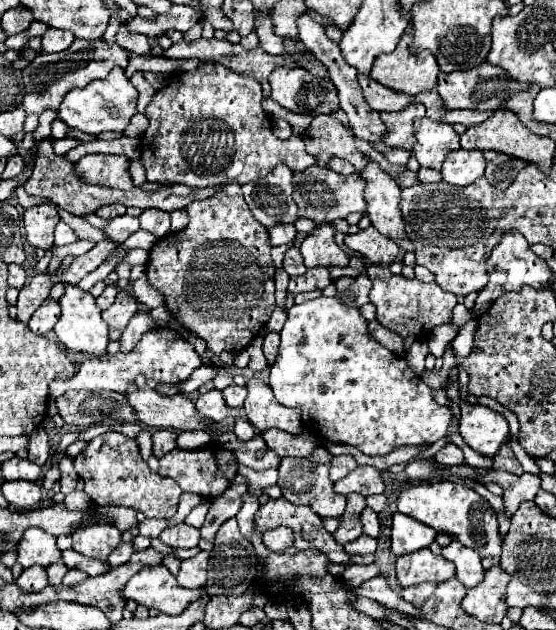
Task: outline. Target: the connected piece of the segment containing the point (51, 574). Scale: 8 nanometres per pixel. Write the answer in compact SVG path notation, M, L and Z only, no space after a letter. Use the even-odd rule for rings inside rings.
M52 563L52 565L48 565L46 567L46 571L48 571L48 581L50 581L50 585L62 585L62 577L66 575L66 571L68 571L68 567L64 565L64 563Z

